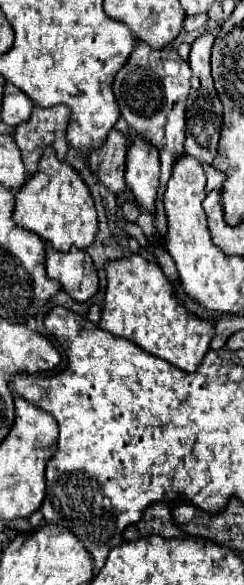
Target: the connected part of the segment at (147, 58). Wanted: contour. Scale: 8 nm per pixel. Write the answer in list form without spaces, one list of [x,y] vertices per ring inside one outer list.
[[[137,43],[135,51],[131,53],[127,65],[117,73],[113,91],[117,95],[121,117],[129,123],[129,127],[143,135],[149,143],[153,143],[161,155],[161,183],[155,199],[155,227],[161,243],[165,245],[165,233],[167,233],[167,217],[163,209],[163,193],[167,187],[167,181],[171,177],[173,165],[179,157],[185,155],[183,141],[185,141],[185,99],[189,95],[189,79],[191,69],[189,63],[185,63],[177,51],[173,49],[151,49],[145,43]]]

